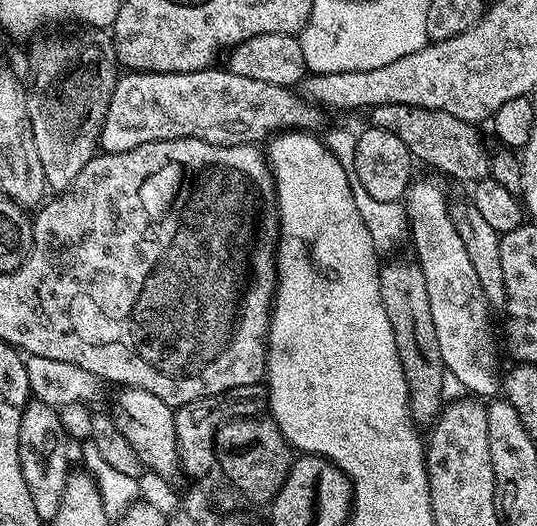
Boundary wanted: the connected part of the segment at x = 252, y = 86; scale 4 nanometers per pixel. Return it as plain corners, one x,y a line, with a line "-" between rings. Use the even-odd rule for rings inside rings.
210,68
183,72
182,74
151,74
125,72
118,77
111,100
107,104
107,116
103,120
99,146
106,154
127,152
139,148
139,144
162,142
176,138
194,138
207,144
220,146
244,146
268,139
274,132
291,130
316,131
322,111
304,100
288,86
263,84
263,80
250,80
248,76
235,76
228,68

